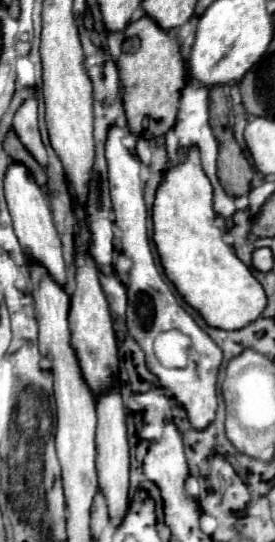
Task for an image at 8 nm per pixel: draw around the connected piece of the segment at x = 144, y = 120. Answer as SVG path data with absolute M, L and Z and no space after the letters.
M141 17L137 23L131 23L125 29L123 53L117 59L117 67L119 67L121 85L125 89L125 93L123 93L123 109L125 109L125 117L127 117L127 129L135 137L145 137L147 141L157 139L157 137L165 137L169 133L169 129L173 129L173 125L177 121L175 117L177 117L179 95L181 95L181 89L185 85L185 67L183 67L183 61L179 57L177 41L169 33L165 33L151 17Z

